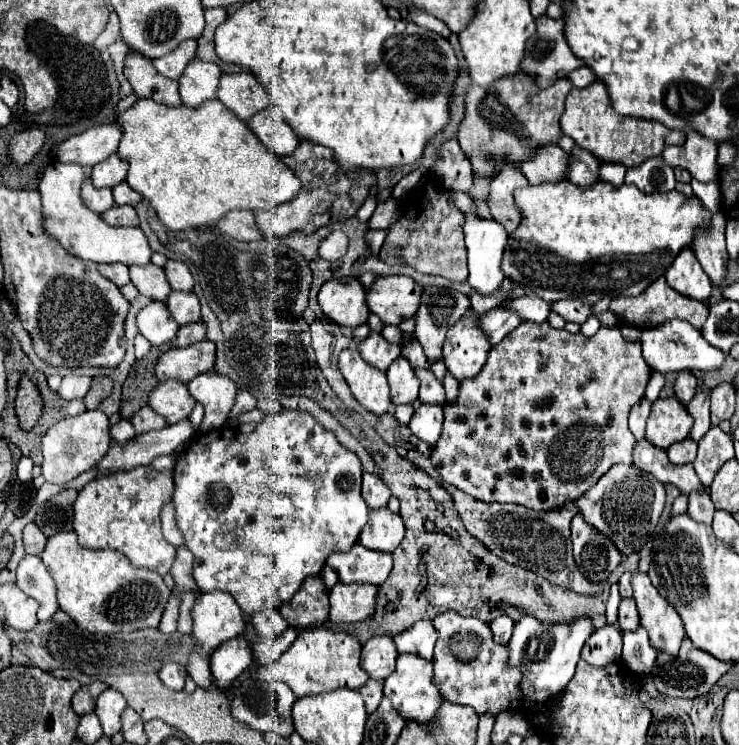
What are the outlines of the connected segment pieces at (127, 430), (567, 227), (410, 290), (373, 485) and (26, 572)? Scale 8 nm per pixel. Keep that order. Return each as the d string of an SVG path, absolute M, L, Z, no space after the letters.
M121 419L119 423L115 423L115 425L111 427L111 437L113 437L117 443L127 443L129 439L133 439L133 437L135 437L135 429L133 429L131 421Z
M569 181L539 187L531 185L515 191L515 203L523 213L523 223L509 235L501 267L509 279L545 301L579 299L583 303L595 303L603 297L615 299L621 293L639 295L655 277L669 269L679 251L693 245L697 231L707 233L711 229L711 211L699 197L685 197L679 191L645 195L627 183L615 187L599 181L589 189L579 189Z
M381 275L367 291L369 309L385 325L401 325L419 309L421 287L411 277Z
M363 473L363 499L369 509L387 507L389 497L391 497L391 491L381 481L381 477L371 475L371 473Z
M25 555L25 559L17 567L17 585L29 597L39 601L39 621L49 621L57 611L57 597L55 597L55 581L43 567L43 561L35 555Z

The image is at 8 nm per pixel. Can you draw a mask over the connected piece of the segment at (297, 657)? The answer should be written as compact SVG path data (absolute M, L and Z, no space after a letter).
M325 627L305 629L297 635L293 645L281 655L281 659L269 667L261 669L261 675L253 675L253 679L265 681L283 681L291 687L295 697L331 693L335 689L361 689L367 683L367 673L359 661L361 645L355 637L347 633L333 633Z

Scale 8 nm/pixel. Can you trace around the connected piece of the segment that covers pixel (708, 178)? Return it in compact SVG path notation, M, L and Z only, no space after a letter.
M689 131L687 141L681 147L667 147L663 151L663 159L671 167L687 169L695 179L703 183L719 181L719 165L717 165L717 143Z

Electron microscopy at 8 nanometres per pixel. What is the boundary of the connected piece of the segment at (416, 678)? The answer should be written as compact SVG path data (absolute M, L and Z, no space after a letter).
M399 655L397 657L397 665L395 665L395 671L385 679L385 689L383 689L383 695L387 699L391 699L391 703L395 705L395 709L405 717L405 719L415 719L419 723L431 723L437 709L439 709L439 703L443 699L443 695L437 691L437 687L431 683L431 677L433 677L433 663L431 661L425 661L417 655Z

